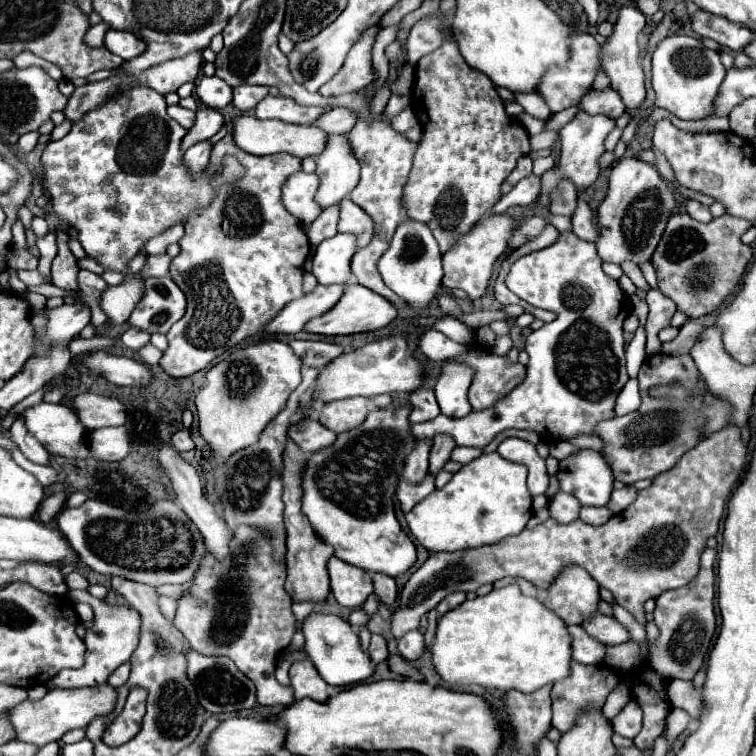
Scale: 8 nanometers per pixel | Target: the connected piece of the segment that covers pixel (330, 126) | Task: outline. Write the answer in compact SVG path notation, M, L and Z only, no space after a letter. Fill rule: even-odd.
M333 108L333 110L327 110L323 116L319 116L319 120L315 120L315 126L325 130L327 134L347 134L355 126L355 120L357 116L351 114L351 110Z

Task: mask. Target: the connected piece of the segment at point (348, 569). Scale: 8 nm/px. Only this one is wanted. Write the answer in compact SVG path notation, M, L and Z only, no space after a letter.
M331 558L329 564L329 578L331 578L331 592L335 600L345 608L363 606L367 596L373 592L371 574L355 568L339 558Z

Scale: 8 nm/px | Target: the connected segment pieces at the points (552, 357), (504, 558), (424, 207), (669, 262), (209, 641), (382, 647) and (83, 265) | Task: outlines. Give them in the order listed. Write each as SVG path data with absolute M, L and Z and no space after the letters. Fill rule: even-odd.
M571 230L559 232L559 238L555 240L555 244L515 260L505 282L507 282L507 288L517 296L521 296L525 302L557 314L553 322L545 324L543 328L527 336L525 350L529 354L529 364L527 364L525 382L519 388L515 388L509 396L499 400L495 408L471 412L465 418L449 418L439 414L435 420L411 424L411 434L415 438L431 440L435 434L445 432L445 434L451 434L459 446L485 448L499 432L507 428L519 428L519 430L533 430L547 442L561 442L561 440L571 440L581 432L593 434L593 428L597 422L609 420L615 416L613 412L615 400L629 380L625 370L625 352L623 352L625 340L623 340L621 326L627 314L631 312L631 306L629 306L629 298L619 288L617 280L609 278L601 270L601 258L597 254L595 244L587 240L579 240L579 236L575 236L575 232Z
M727 426L721 432L715 432L707 440L699 442L695 448L691 448L691 452L683 454L679 464L675 464L675 468L663 472L661 476L655 476L653 484L641 490L637 500L627 510L615 514L603 526L591 526L585 524L583 520L573 520L571 524L559 524L549 518L547 522L535 526L533 530L525 528L521 534L509 536L491 546L461 550L461 552L435 552L425 560L425 564L417 572L411 574L411 578L403 586L399 596L399 606L391 614L391 634L393 638L399 640L405 632L417 630L421 616L433 610L451 592L457 590L475 592L479 586L493 584L495 580L505 576L525 578L539 590L547 590L553 578L569 564L583 566L597 580L601 588L607 588L615 596L619 606L631 612L635 620L641 626L645 626L645 612L643 612L645 600L657 598L665 590L687 586L697 576L699 558L701 552L705 550L705 542L707 538L717 534L725 504L733 488L739 484L745 464L747 464L747 442L743 442L739 428Z
M445 42L419 60L411 108L423 124L423 138L405 186L405 206L413 220L429 226L443 254L501 198L503 180L517 160L531 152L529 132L505 112L493 82L467 66L455 42Z
M673 214L669 218L659 246L651 256L651 264L657 272L659 290L677 304L677 310L689 318L699 318L717 310L729 298L753 258L753 248L741 242L741 234L749 226L747 220L731 214L713 218L707 224L687 214Z
M241 524L231 534L227 560L215 560L207 552L187 592L177 600L173 622L187 638L191 650L203 656L231 658L253 680L259 704L293 704L293 688L281 686L275 680L277 656L295 634L295 616L291 612L291 596L285 592L285 564L273 558L271 536L259 528ZM197 602L203 602L203 606L197 606Z
M373 634L371 646L369 646L369 658L373 660L373 664L379 664L379 662L387 660L387 656L389 656L389 652L387 652L387 642L385 642L385 638Z
M89 257L77 260L77 264L80 269L85 269L98 275L101 275L103 272L107 271L96 260L93 260L93 258Z

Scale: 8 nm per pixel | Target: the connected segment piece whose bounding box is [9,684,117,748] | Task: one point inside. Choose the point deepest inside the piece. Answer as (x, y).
(48, 719)

